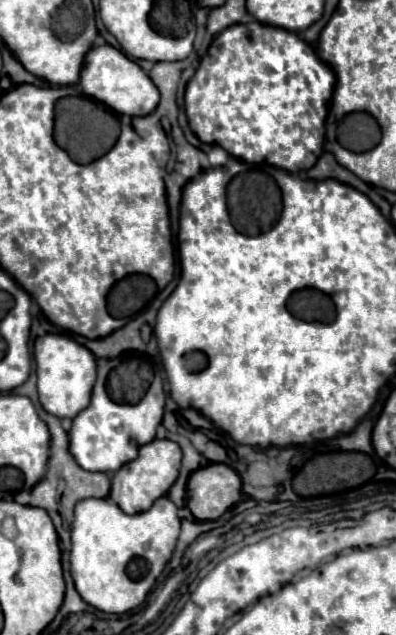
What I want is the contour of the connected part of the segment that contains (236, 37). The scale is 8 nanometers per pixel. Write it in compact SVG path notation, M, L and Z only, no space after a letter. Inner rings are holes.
M259 21L223 29L187 85L185 113L203 143L217 143L247 163L269 163L289 173L311 169L323 153L325 117L335 77L295 33Z

